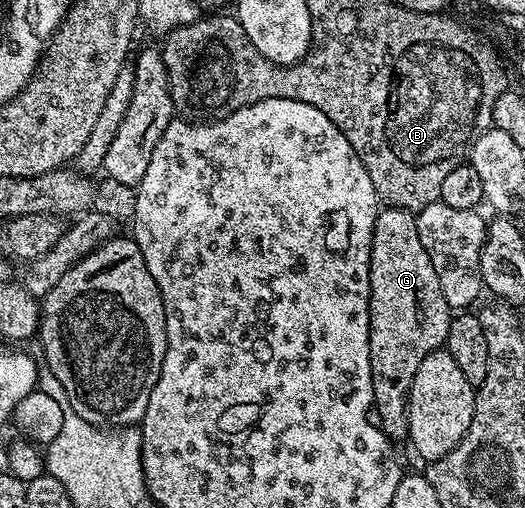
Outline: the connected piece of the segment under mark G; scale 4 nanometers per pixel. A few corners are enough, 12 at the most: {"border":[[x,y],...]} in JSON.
{"border":[[376,213],[374,416],[408,435],[408,391],[454,315],[416,217]]}

